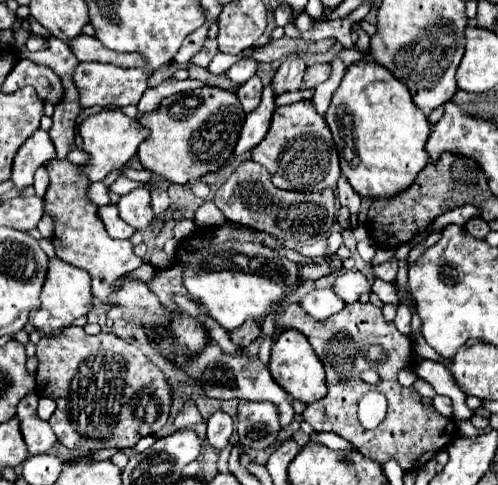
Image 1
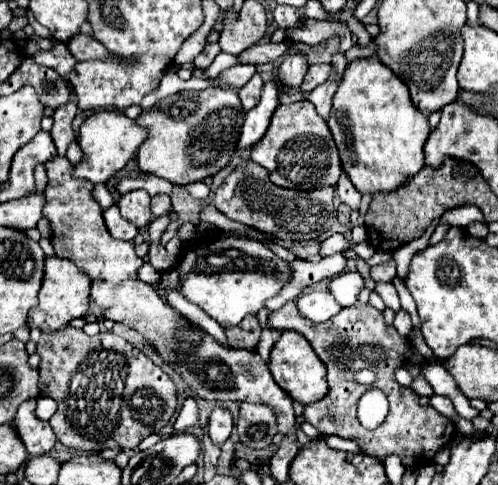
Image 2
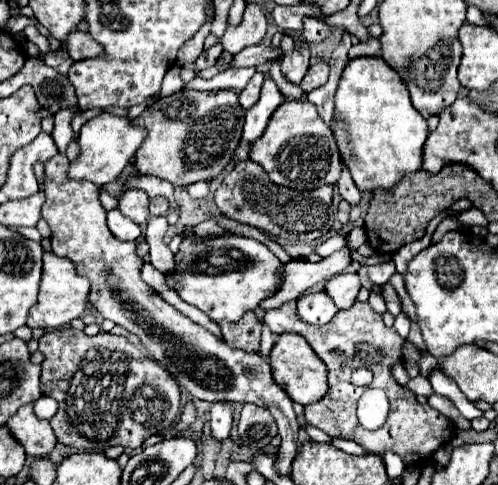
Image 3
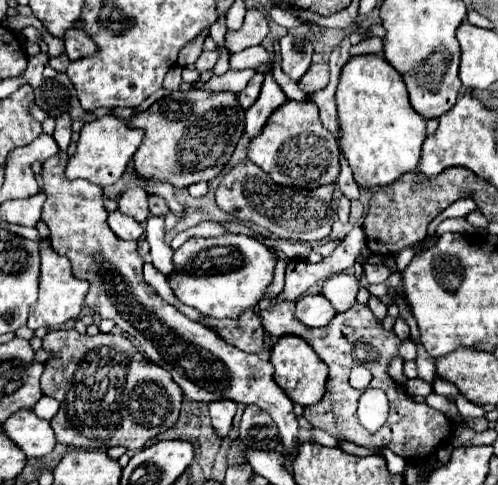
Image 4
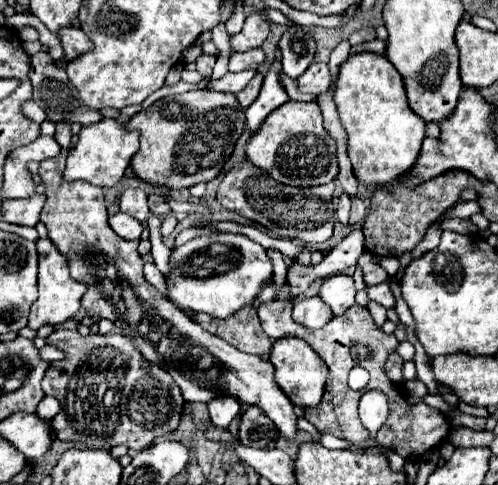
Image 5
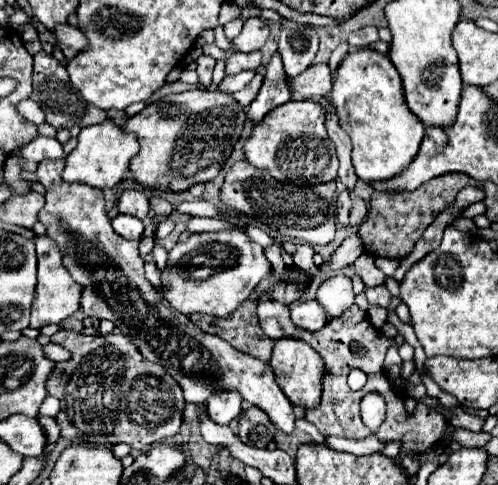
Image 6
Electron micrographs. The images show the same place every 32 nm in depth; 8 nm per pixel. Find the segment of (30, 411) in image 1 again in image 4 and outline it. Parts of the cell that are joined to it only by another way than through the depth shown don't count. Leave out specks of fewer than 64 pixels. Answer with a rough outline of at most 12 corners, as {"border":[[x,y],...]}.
{"border":[[32,408],[12,414],[2,428],[28,458],[50,454],[50,422]]}

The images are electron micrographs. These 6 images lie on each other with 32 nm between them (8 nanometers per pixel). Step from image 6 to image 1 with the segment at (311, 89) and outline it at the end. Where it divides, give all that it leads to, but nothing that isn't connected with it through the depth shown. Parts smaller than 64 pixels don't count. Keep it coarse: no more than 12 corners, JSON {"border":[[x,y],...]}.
{"border":[[330,64],[306,68],[302,88],[316,88],[330,76]]}

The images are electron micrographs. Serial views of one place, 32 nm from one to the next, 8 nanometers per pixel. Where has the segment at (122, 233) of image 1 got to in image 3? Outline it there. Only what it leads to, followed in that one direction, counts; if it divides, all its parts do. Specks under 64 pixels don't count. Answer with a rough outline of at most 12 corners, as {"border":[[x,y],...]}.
{"border":[[118,208],[106,212],[110,232],[120,240],[136,240],[138,224],[120,216]]}

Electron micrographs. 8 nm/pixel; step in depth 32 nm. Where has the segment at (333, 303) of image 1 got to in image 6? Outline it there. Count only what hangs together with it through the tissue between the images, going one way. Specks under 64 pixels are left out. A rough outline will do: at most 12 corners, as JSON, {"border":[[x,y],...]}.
{"border":[[318,300],[292,304],[292,322],[320,330],[328,314]]}

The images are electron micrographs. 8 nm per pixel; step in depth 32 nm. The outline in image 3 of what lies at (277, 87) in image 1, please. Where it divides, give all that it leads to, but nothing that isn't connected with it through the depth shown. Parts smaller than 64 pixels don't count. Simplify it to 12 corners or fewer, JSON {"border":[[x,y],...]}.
{"border":[[282,38],[282,74],[300,84],[308,70],[308,44]]}

